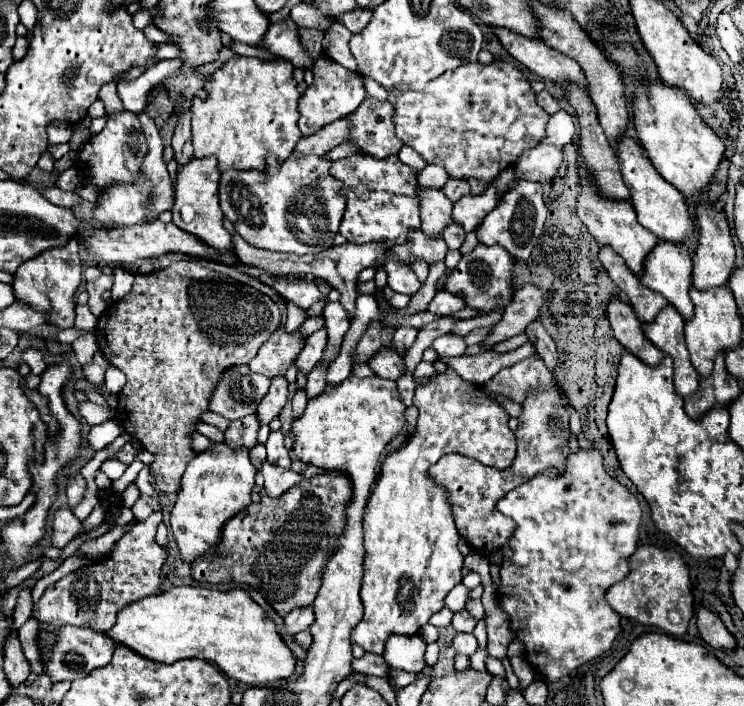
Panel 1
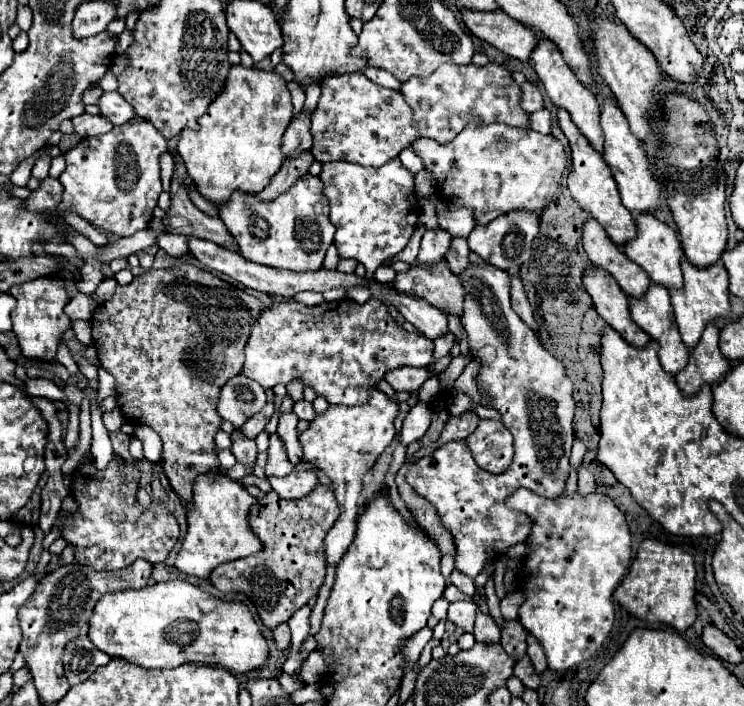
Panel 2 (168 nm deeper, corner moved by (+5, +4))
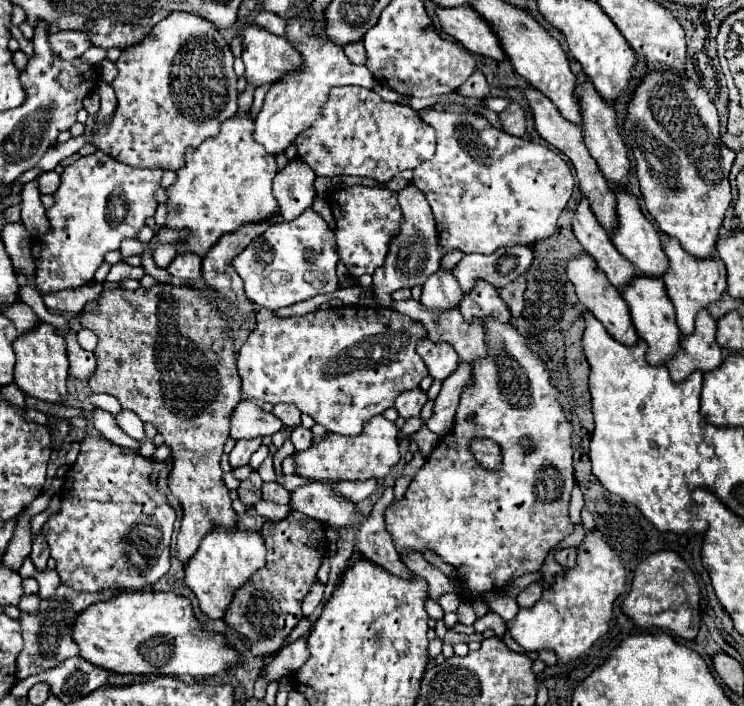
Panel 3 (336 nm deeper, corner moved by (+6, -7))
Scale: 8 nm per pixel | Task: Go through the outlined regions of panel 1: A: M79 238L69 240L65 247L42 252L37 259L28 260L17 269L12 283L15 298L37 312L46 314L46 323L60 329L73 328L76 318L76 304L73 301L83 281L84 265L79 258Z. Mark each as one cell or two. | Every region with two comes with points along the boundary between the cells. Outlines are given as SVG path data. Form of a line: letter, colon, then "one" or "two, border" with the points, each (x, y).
A: one

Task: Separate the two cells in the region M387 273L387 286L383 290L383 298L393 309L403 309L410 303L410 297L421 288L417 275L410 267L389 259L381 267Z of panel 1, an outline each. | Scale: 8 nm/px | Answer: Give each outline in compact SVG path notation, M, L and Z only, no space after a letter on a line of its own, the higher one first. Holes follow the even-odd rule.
M389 259L381 267L387 273L387 285L395 292L413 296L421 288L417 275L410 267L398 261L398 259Z
M388 285L385 286L382 290L385 302L387 302L390 307L393 307L393 309L403 309L410 303L409 296L395 292L395 290L389 288Z

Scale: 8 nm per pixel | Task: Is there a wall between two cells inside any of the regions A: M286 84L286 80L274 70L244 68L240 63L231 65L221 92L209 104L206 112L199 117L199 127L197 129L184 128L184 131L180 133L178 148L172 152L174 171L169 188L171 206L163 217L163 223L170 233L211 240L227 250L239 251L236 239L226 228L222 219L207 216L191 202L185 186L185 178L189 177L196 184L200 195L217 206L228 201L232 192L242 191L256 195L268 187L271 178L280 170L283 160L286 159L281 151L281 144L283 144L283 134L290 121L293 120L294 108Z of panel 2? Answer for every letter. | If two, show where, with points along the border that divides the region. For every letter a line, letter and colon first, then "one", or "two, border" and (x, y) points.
A: two, border (177, 150), (184, 162), (187, 176)

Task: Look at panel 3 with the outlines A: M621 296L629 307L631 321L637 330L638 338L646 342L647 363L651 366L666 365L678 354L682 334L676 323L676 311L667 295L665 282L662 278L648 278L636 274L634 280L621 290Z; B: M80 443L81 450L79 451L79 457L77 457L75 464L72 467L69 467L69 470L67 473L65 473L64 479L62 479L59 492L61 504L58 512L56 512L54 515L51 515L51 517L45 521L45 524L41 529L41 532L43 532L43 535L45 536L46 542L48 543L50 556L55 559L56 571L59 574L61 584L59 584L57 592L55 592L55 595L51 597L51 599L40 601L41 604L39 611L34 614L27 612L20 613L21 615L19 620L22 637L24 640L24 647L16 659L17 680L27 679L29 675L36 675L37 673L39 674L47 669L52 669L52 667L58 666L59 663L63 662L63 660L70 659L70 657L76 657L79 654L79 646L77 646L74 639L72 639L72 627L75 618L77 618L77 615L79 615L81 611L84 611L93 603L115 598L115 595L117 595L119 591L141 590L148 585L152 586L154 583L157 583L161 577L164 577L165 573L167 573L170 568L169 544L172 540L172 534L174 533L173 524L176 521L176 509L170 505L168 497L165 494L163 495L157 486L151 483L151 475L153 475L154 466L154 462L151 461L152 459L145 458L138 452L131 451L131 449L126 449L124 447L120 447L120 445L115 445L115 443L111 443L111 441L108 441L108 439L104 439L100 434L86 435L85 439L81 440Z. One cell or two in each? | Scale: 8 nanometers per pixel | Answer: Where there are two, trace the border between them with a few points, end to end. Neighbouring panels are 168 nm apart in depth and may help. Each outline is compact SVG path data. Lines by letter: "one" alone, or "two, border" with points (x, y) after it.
A: one
B: two, border (61, 584), (66, 584), (79, 592), (94, 593), (104, 589), (116, 589), (118, 591)

